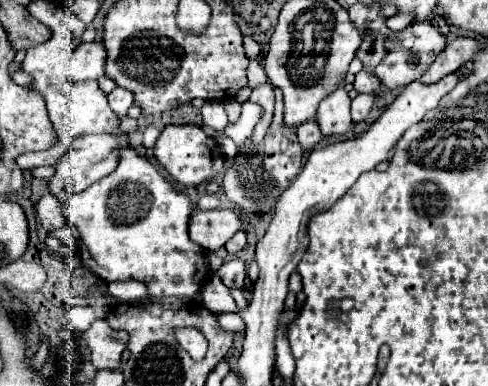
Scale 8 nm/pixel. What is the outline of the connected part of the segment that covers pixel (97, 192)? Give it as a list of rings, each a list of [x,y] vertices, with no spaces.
[[[125,144],[119,152],[117,168],[91,184],[87,190],[75,194],[67,204],[63,204],[63,216],[81,234],[79,256],[81,263],[103,282],[117,280],[143,280],[149,288],[151,298],[195,298],[207,276],[207,252],[199,248],[189,238],[189,220],[197,206],[183,192],[177,192],[171,182],[167,182],[159,170],[135,152],[133,146]]]

